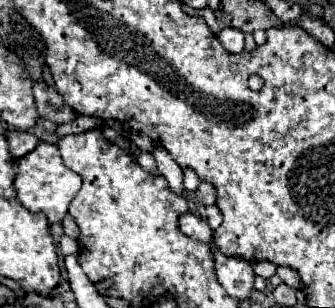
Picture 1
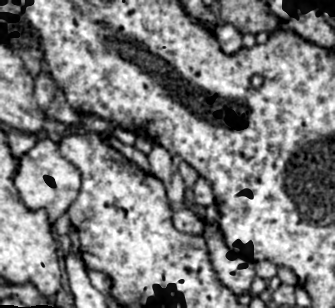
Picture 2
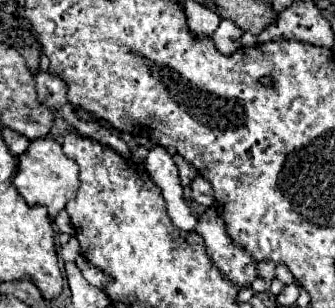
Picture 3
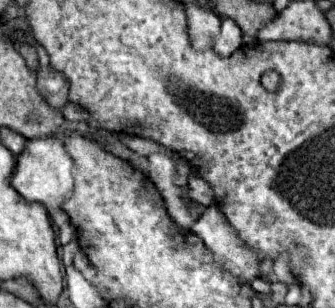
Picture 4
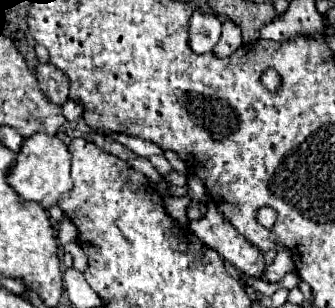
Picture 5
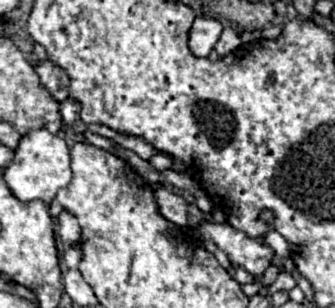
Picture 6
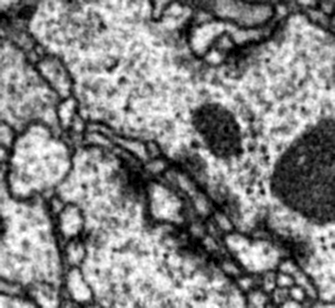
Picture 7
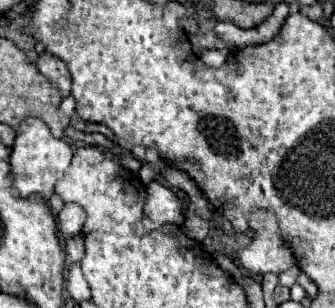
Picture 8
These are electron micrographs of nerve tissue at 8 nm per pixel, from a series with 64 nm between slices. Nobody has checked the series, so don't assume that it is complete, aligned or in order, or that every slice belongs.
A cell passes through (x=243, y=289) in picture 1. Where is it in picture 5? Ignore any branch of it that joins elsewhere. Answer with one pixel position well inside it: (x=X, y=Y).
(x=218, y=232)

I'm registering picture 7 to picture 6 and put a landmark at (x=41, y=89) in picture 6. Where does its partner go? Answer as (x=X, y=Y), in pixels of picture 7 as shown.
(x=41, y=89)

